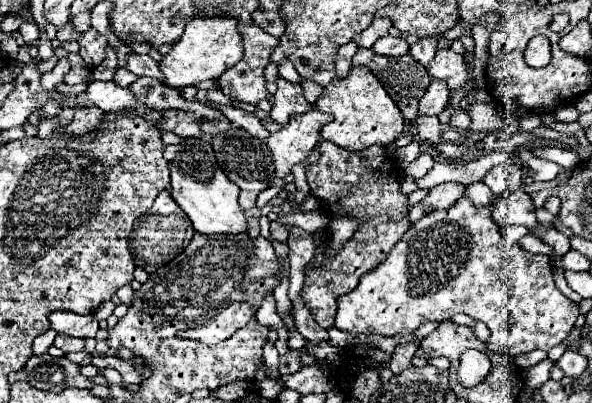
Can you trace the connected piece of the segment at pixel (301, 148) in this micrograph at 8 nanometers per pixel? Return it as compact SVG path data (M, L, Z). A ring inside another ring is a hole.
M312 109L304 115L290 117L290 121L268 137L268 147L274 157L278 177L286 177L290 169L308 159L314 145L320 141L320 129L332 121L332 115Z

